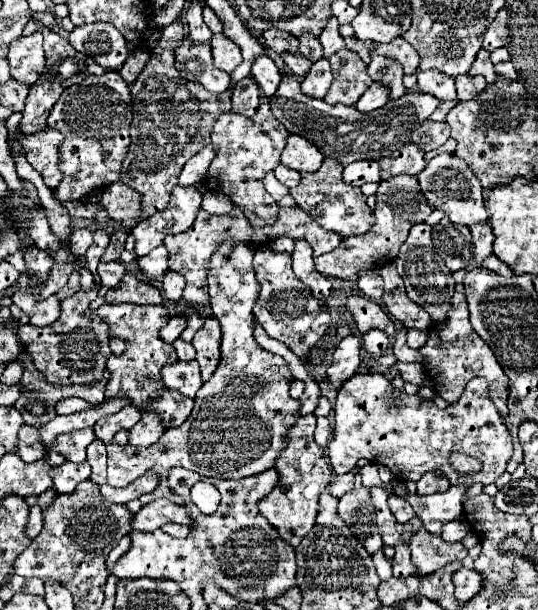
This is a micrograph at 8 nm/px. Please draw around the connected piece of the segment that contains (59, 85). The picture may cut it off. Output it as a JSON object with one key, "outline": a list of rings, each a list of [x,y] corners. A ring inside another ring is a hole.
{"outline":[[[43,28],[41,32],[45,32],[45,58],[47,58],[47,70],[45,74],[33,84],[29,96],[27,96],[27,102],[25,102],[25,110],[23,110],[23,118],[21,118],[21,124],[19,124],[19,130],[23,134],[35,134],[39,130],[43,130],[47,126],[47,116],[53,108],[53,104],[59,100],[61,92],[71,86],[71,84],[79,84],[83,78],[91,76],[91,74],[105,74],[107,68],[99,66],[93,58],[77,52],[63,36],[51,32],[49,28]]]}

